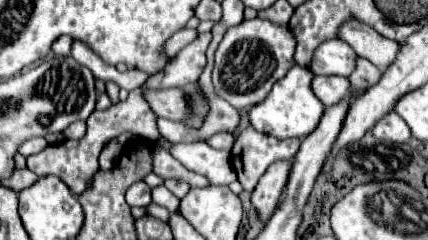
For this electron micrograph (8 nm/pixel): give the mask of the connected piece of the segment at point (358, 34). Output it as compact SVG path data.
M348 20L346 24L342 24L338 38L352 44L354 52L360 58L370 60L382 72L388 68L388 64L392 64L392 60L396 60L396 54L400 50L400 42L380 36L374 28L360 24L358 20Z

